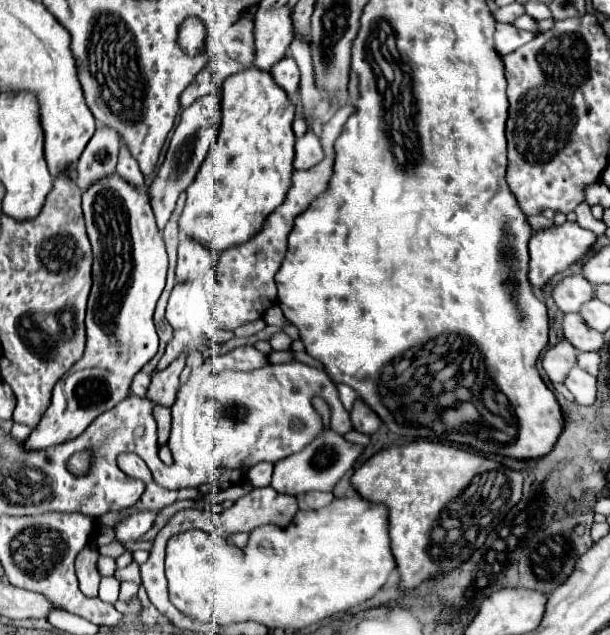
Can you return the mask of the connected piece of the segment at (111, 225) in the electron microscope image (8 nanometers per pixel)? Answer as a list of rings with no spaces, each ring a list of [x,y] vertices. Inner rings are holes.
[[[110,174],[108,178],[102,178],[102,182],[96,182],[82,192],[82,210],[94,252],[94,284],[87,303],[85,350],[82,358],[68,372],[68,376],[64,376],[54,386],[50,408],[44,412],[32,434],[20,442],[24,450],[46,450],[48,446],[56,446],[80,436],[98,414],[114,408],[130,394],[134,374],[158,352],[158,334],[152,314],[166,284],[168,256],[146,190],[132,186],[124,178],[118,178],[118,174]]]

